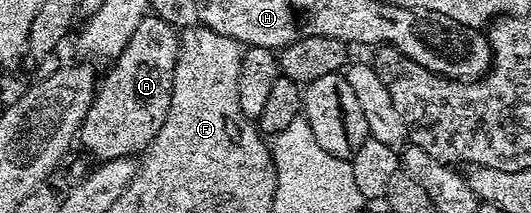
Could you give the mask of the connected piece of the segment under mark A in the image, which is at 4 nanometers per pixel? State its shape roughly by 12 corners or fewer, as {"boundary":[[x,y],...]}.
{"boundary":[[146,16],[99,79],[79,145],[143,155],[170,112],[177,27]]}

